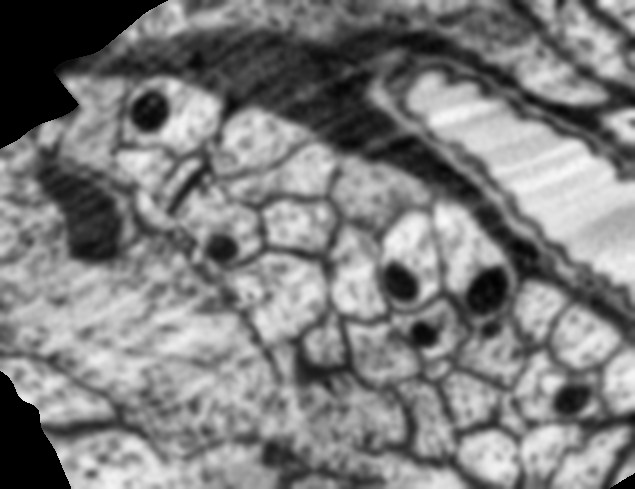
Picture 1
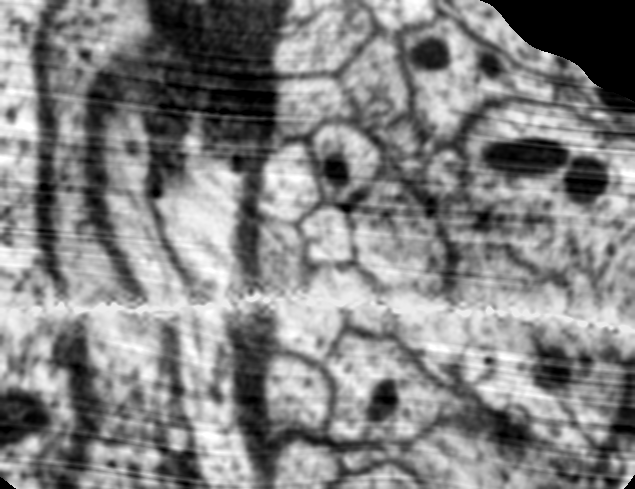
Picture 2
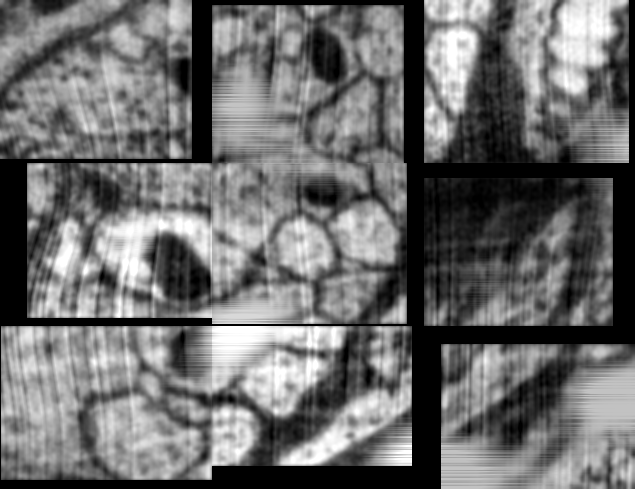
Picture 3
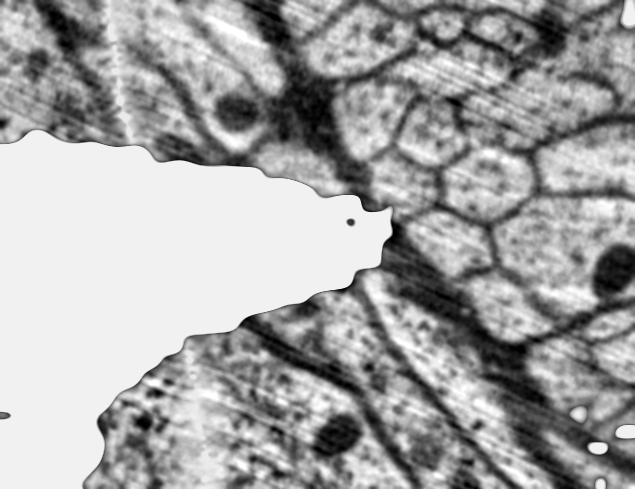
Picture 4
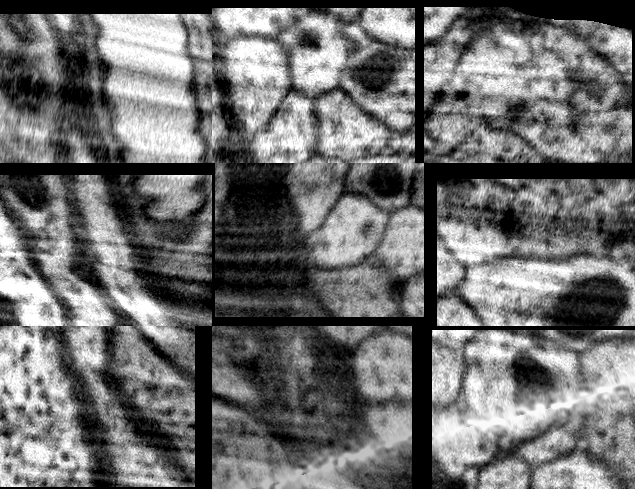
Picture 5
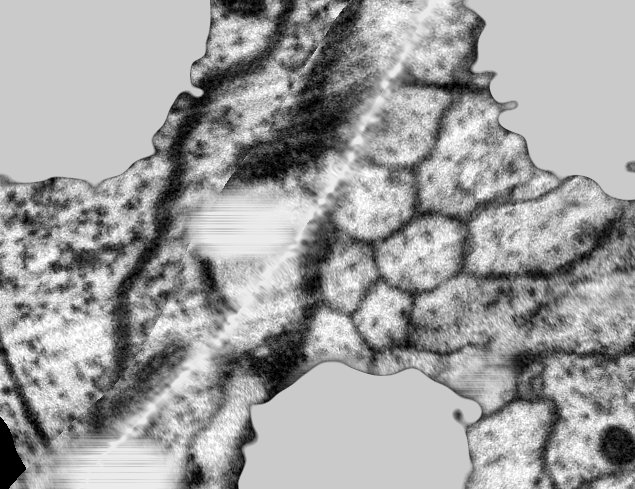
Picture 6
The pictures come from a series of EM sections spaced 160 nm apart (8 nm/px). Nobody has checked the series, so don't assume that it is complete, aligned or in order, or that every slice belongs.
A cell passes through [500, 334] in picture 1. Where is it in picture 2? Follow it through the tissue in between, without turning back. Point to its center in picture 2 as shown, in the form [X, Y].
[376, 78]

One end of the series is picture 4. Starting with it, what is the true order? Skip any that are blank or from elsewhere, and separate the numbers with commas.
4, 6, 2, 3, 5, 1

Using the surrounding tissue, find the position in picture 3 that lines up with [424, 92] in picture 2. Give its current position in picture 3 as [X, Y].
[293, 84]

